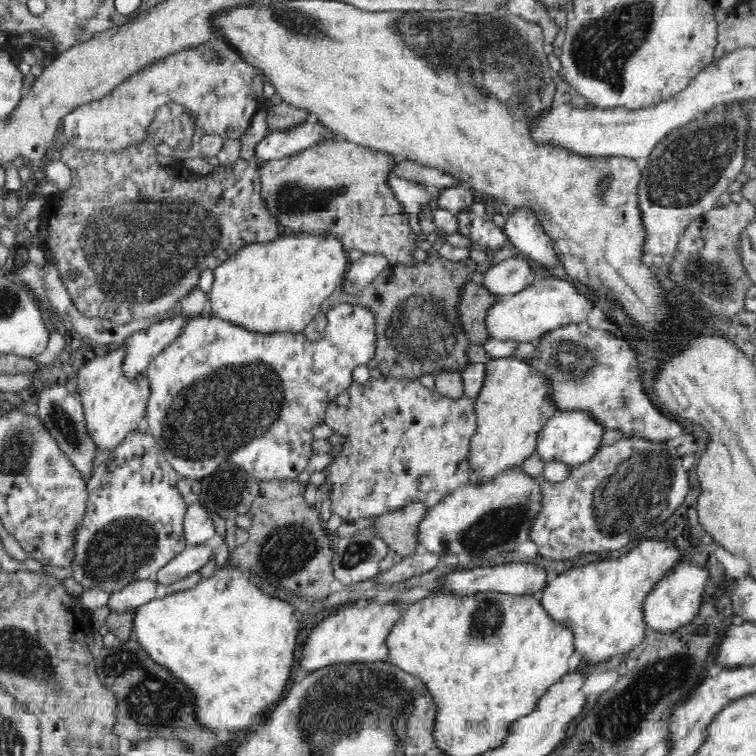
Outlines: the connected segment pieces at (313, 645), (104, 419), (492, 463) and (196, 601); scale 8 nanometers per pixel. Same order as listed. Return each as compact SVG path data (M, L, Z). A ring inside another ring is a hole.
M396 600L370 602L364 608L348 603L340 610L329 614L322 624L314 627L307 636L302 649L302 670L308 674L324 666L338 663L385 661L390 656L388 636L392 626L402 618L402 604Z
M126 346L112 347L104 356L89 360L77 374L77 396L82 401L88 429L94 435L99 450L113 451L123 438L144 425L150 398L150 379L147 371L134 377L125 373Z
M500 357L486 362L486 378L484 386L475 399L474 409L478 428L470 446L470 462L474 466L473 481L491 479L502 470L522 464L534 451L536 451L538 434L559 410L557 399L554 398L550 379L544 371L532 365L533 358Z
M227 563L188 590L159 595L138 607L134 616L138 645L144 647L146 653L150 652L155 662L192 686L198 698L198 716L208 728L240 730L258 714L264 714L264 710L276 707L290 684L300 632L302 614L296 612L296 606L274 594L266 594L250 573Z

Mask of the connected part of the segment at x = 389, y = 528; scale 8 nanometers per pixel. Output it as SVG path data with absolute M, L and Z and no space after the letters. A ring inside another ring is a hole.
M412 501L391 513L379 515L374 520L382 539L403 557L410 557L418 550L420 525L429 513L430 506L424 501Z

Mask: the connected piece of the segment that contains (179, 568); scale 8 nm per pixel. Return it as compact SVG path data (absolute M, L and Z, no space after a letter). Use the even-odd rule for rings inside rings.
M209 545L186 546L176 558L168 562L162 570L158 570L156 581L161 584L161 588L176 582L189 574L199 572L210 560L214 558L214 548Z

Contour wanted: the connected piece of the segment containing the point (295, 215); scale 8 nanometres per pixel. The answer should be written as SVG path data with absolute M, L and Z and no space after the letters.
M335 135L324 137L287 158L262 163L259 167L260 194L266 210L293 233L320 231L322 234L337 234L347 251L356 248L365 254L380 254L390 264L399 264L401 268L418 266L422 261L418 260L414 252L420 246L420 236L410 226L410 213L404 210L389 184L398 160L392 154L360 146Z

